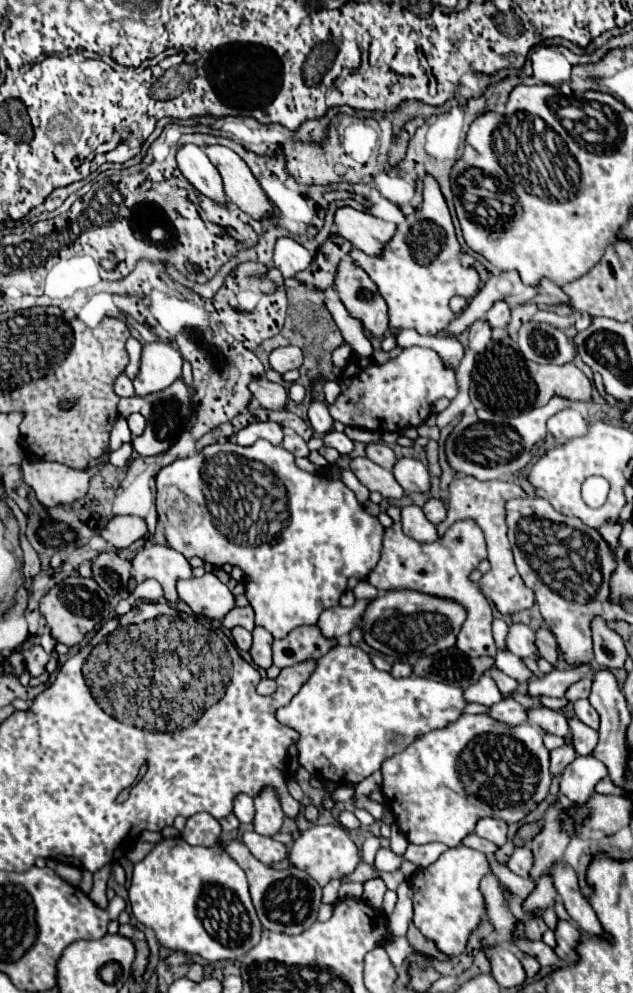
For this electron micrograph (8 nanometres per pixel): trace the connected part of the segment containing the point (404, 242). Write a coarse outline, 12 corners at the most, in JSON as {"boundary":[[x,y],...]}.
{"boundary":[[432,176],[382,258],[350,252],[378,284],[390,328],[450,324],[478,272]]}

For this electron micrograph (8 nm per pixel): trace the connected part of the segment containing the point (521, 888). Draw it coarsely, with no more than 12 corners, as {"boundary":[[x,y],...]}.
{"boundary":[[490,860],[492,872],[512,894],[526,898],[532,892],[532,880],[516,876],[504,864]]}

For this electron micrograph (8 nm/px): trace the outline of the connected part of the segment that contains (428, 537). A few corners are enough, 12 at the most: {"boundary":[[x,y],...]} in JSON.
{"boundary":[[420,506],[402,508],[400,524],[416,542],[436,542],[438,532]]}

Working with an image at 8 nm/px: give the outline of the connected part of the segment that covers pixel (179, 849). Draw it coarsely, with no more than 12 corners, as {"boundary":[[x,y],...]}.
{"boundary":[[162,840],[134,918],[166,950],[242,958],[262,924],[224,848]]}

